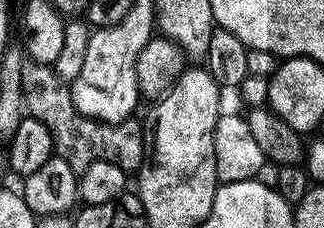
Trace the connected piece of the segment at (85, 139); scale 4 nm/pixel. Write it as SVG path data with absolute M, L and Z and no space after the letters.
M24 63L20 70L20 82L22 84L23 103L26 111L33 118L45 124L49 130L49 134L53 138L57 154L62 160L69 162L69 166L76 174L83 172L85 166L89 166L98 160L122 164L124 172L128 174L138 173L139 169L143 167L143 161L145 159L145 128L142 128L138 124L138 119L122 120L120 124L110 125L102 124L100 120L91 120L88 116L82 116L75 109L68 85L57 78L54 67L49 64Z

